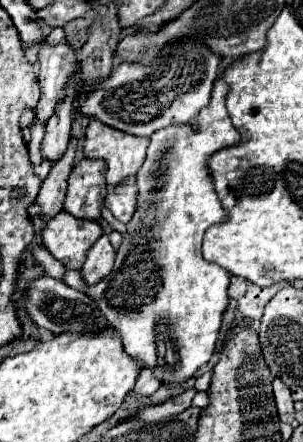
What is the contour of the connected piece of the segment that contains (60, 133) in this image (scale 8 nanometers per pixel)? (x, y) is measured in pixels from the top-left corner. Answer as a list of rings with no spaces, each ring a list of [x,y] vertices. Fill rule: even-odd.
[[[67,83],[67,87],[63,87],[63,91],[65,91],[65,97],[57,103],[55,113],[47,121],[47,133],[43,139],[43,157],[47,161],[57,161],[65,153],[69,137],[71,137],[75,83]]]

